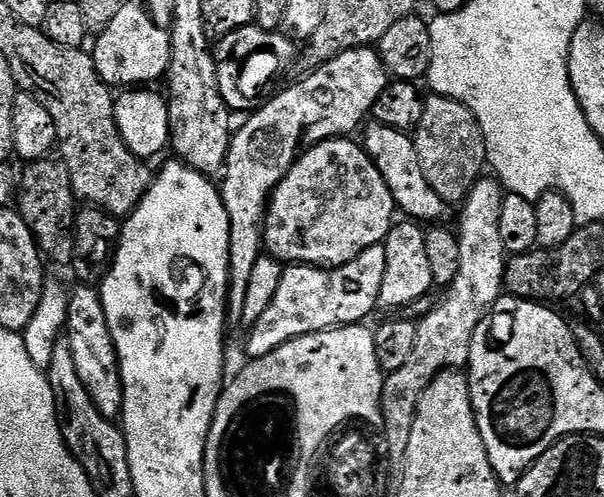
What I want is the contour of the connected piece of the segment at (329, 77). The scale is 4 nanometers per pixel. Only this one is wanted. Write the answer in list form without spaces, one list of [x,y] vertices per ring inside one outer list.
[[[375,48],[351,49],[330,59],[330,63],[311,70],[297,85],[282,90],[277,97],[269,96],[247,118],[249,121],[233,132],[228,158],[222,170],[224,182],[218,185],[220,198],[230,219],[226,310],[229,326],[239,326],[242,322],[242,306],[246,303],[250,274],[254,263],[258,263],[262,256],[264,215],[268,212],[268,201],[278,183],[282,183],[303,150],[323,141],[352,135],[356,128],[359,130],[389,80]]]

